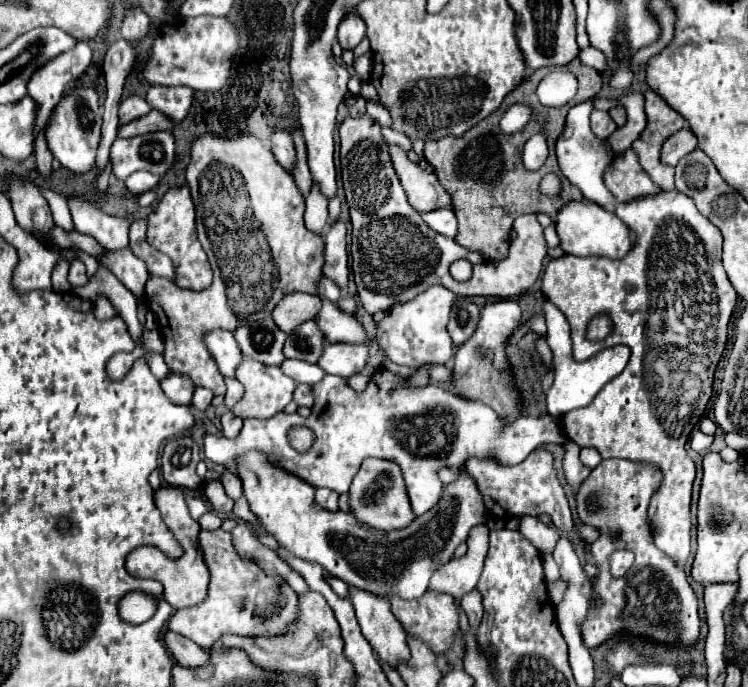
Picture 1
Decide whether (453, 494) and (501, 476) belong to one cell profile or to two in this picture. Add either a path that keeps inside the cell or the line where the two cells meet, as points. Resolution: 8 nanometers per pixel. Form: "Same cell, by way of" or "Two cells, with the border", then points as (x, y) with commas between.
Two cells, with the border (463, 471), (474, 478), (482, 494), (488, 517)

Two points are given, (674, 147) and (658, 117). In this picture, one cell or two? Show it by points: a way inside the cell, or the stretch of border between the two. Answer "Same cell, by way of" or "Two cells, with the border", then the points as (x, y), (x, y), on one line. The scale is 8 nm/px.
Two cells, with the border (675, 167), (660, 163), (661, 148), (664, 141), (668, 140), (668, 137), (680, 132), (680, 129), (687, 126)

